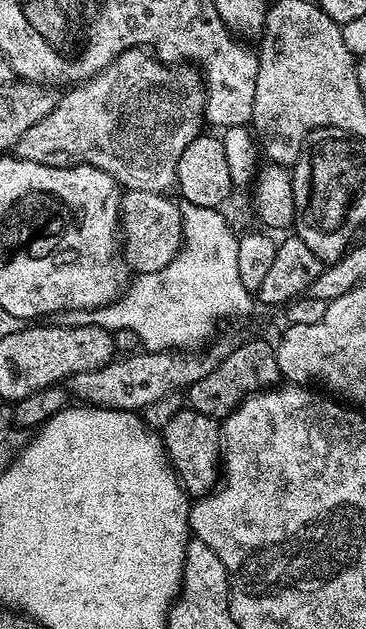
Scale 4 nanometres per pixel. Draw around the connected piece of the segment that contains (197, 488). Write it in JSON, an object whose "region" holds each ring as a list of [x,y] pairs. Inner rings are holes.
{"region":[[[191,409],[177,410],[171,419],[163,424],[162,438],[164,440],[164,452],[168,457],[172,468],[176,470],[176,476],[180,478],[180,484],[185,492],[192,497],[203,497],[212,494],[222,479],[222,427],[217,420],[209,415],[203,415]]]}

